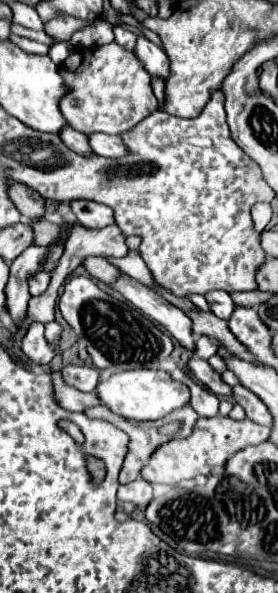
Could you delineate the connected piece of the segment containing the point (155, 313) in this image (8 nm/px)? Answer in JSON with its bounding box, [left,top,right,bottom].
[115,274,195,352]

